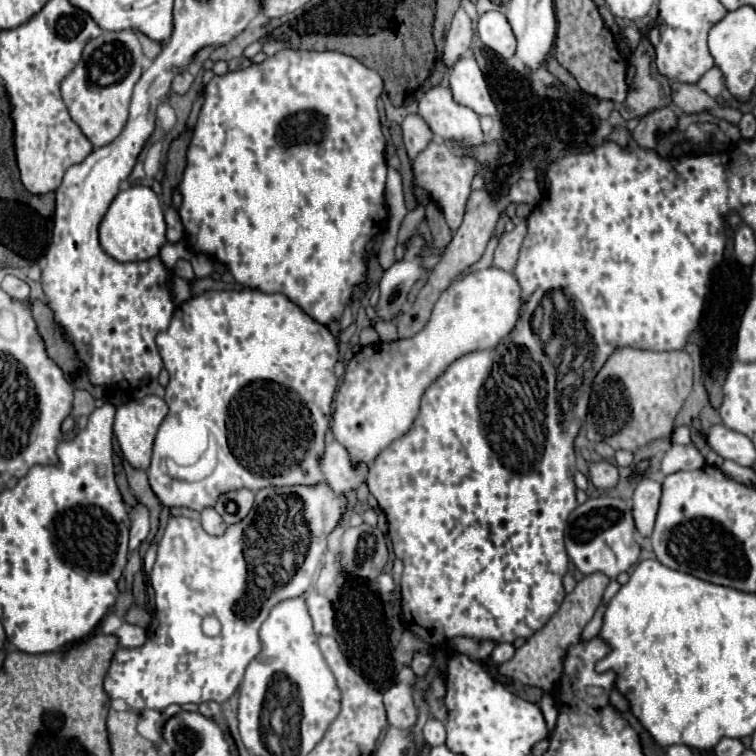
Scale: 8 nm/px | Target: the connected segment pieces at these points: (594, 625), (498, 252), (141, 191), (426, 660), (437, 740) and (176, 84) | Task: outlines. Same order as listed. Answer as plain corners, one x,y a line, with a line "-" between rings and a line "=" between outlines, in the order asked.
601,605
601,607
597,609
595,617
593,617
593,619
587,623
587,627
583,629
583,633
581,633
581,641
583,641
583,643
587,643
587,641
591,641
593,637
599,635
599,629
601,629
601,623
603,623
603,609
605,609
605,605
=
521,221
513,231
503,233
499,239
499,245
495,249
493,265
499,269
505,269
505,271
513,271
525,235
527,235
527,223
525,221
=
133,185
119,191
101,221
99,241
101,247
117,261
147,261
157,257
161,247
167,243
167,223
155,191
145,185
=
419,653
419,655
415,655
415,659
411,663
411,669
415,671
415,675
425,675
429,665
431,665
431,657
427,653
=
429,719
423,729
423,737
429,745
445,745
445,725
437,719
=
183,71
183,73
179,73
179,75
173,79
173,91
183,95
183,93
189,91
191,83
193,83
193,75
191,75
189,71

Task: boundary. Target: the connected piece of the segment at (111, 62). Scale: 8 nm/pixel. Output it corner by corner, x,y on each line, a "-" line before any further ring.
103,31
85,45
81,61
61,81
61,99
93,147
109,145
123,131
133,87
143,73
141,61
141,45
133,31

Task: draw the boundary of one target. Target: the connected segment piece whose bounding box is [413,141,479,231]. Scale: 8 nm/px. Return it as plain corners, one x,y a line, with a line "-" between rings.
431,141
427,145
427,149
423,153
417,155
417,159
413,161
413,169
415,169
415,181
419,187
423,187
427,193
431,193
431,197
435,199
435,203
441,207
447,225
451,231
457,231
463,223
463,215
465,215
465,207
467,207
467,199
471,195
471,183
479,171
479,161
471,155
463,155
457,157
451,153
451,149
445,143
437,143

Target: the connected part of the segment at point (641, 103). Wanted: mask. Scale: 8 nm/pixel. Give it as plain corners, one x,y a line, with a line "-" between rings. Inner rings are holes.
643,35
637,49
631,53
635,79
625,103
619,107
623,119
647,115
649,109
661,109
671,103
671,81
659,73
655,65
655,47

